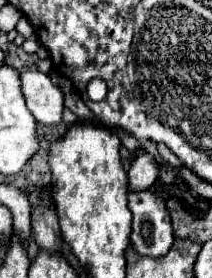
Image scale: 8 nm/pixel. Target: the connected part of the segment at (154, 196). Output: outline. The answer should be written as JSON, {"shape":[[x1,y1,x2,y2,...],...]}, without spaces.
{"shape":[[130,191,132,211,132,249,144,257,162,257,174,245,174,233,164,199,154,191]]}

